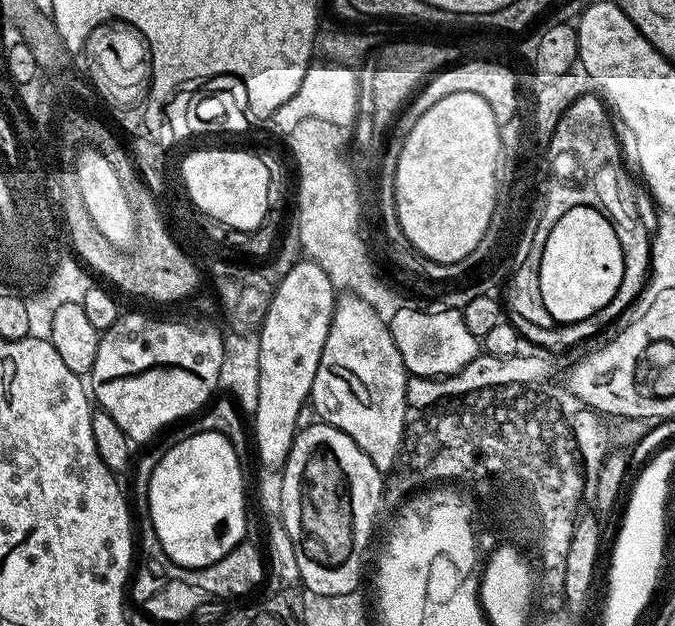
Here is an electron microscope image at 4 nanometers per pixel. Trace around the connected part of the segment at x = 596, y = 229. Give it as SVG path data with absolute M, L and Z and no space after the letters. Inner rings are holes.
M585 204L568 208L562 218L558 218L554 230L550 230L550 234L543 237L542 244L544 249L538 252L538 279L544 308L553 321L561 320L560 324L565 326L588 319L598 310L602 310L602 306L606 306L606 302L610 302L614 294L618 294L618 282L622 282L622 246L618 246L614 226L605 218L604 213L596 208L587 208Z

